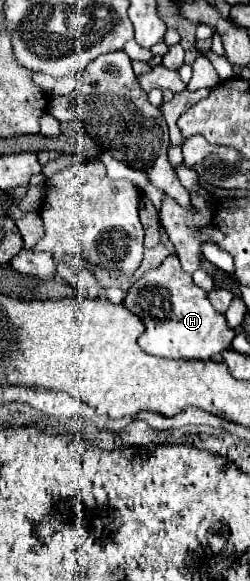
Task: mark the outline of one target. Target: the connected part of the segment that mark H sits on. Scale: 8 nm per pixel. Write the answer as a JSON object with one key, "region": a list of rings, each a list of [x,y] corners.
{"region":[[[168,255],[158,269],[136,279],[124,297],[124,307],[146,323],[140,347],[156,357],[212,359],[224,349],[230,349],[234,339],[234,329],[230,329],[226,317],[212,307],[208,293],[192,281],[192,275],[182,271],[178,255]]]}

